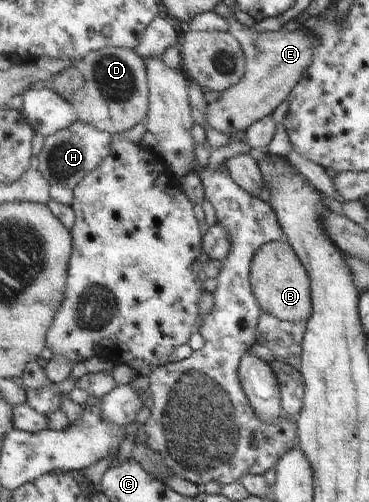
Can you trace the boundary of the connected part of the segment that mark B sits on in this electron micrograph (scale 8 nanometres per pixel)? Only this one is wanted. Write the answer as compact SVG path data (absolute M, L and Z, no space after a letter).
M287 240L264 244L250 268L253 294L261 308L283 321L307 322L313 314L312 284L308 269Z

